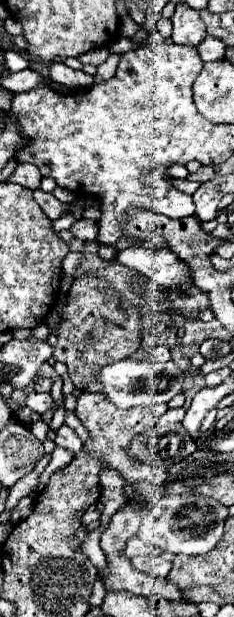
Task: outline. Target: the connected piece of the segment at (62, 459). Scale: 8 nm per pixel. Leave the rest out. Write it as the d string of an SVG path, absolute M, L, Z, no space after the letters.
M56 447L54 453L52 453L52 461L49 462L46 471L44 471L42 477L40 477L40 487L36 489L36 493L32 493L32 497L36 497L36 495L44 489L44 485L48 483L48 477L50 477L52 473L68 466L73 457L74 455L72 455L72 451L68 451L68 449L64 447Z

